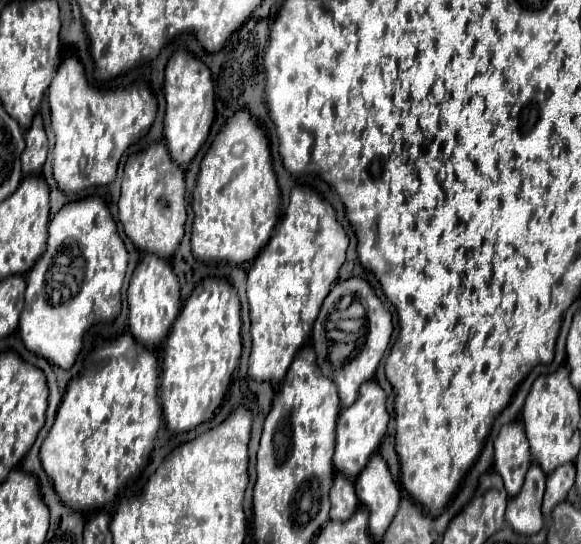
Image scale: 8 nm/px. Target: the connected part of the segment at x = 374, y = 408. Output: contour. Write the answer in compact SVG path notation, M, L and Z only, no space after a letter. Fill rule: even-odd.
M369 381L369 383L365 383L365 387L361 387L357 403L353 403L353 407L343 409L339 415L335 455L333 455L337 473L341 473L349 479L357 479L357 475L363 471L363 467L367 465L371 455L377 453L381 439L387 433L387 423L389 423L389 413L385 407L385 391L375 381Z

